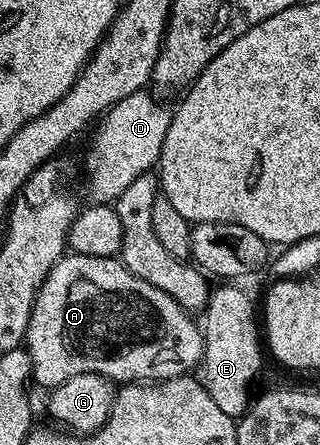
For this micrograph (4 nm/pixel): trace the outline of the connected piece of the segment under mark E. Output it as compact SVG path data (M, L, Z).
M218 284L211 289L210 299L206 302L206 309L200 318L200 326L202 331L202 337L204 339L202 343L202 361L200 363L200 371L202 370L202 374L200 373L200 381L202 387L206 389L208 392L208 396L212 396L212 400L216 405L220 408L220 412L224 412L227 414L229 418L239 419L243 414L246 413L246 409L249 408L250 403L252 401L252 393L250 394L250 385L254 382L254 377L258 374L258 369L262 366L262 350L264 354L264 346L260 341L260 322L254 319L254 302L249 298L248 295L245 294L244 291L241 290L241 285L238 284Z

